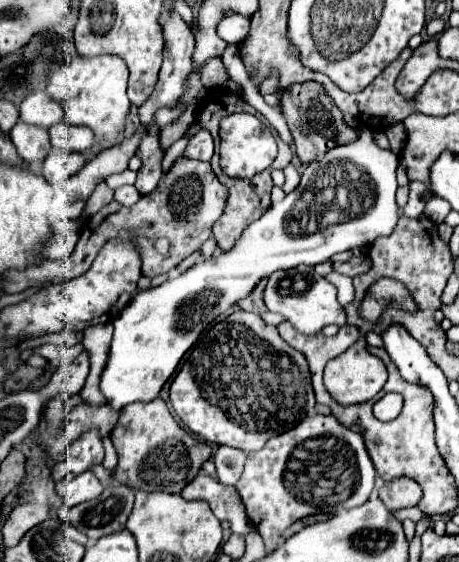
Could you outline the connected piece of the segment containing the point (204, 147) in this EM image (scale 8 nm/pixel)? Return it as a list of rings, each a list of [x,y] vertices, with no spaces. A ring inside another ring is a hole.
[[[201,129],[199,133],[195,133],[189,143],[185,153],[181,153],[181,157],[185,159],[199,159],[199,161],[209,161],[213,157],[213,139],[209,135],[209,131]]]

